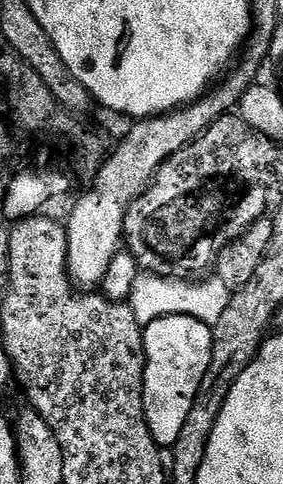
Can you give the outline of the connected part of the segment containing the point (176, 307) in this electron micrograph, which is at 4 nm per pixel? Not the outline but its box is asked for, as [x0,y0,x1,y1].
[128,271,232,327]

